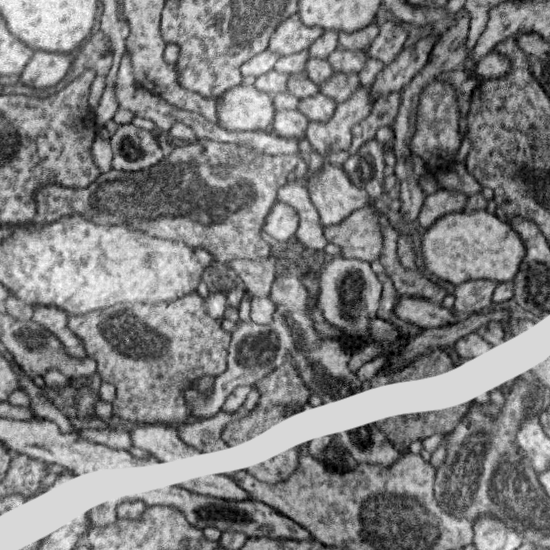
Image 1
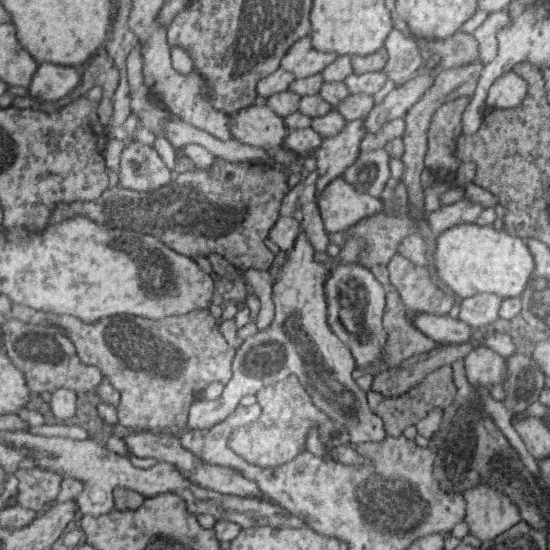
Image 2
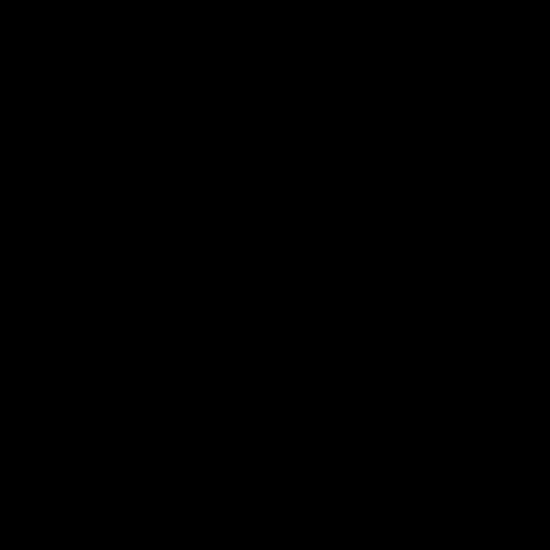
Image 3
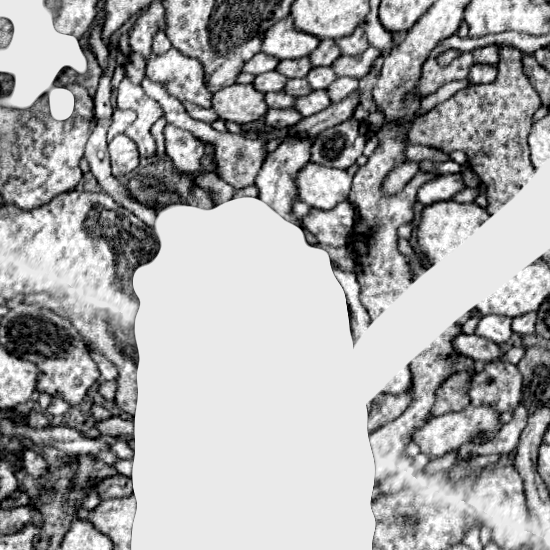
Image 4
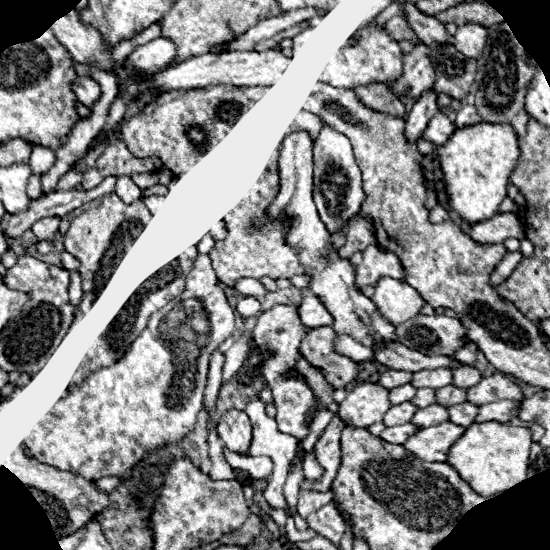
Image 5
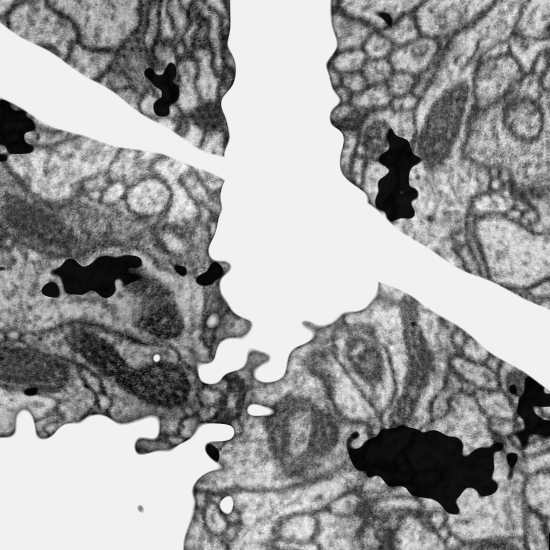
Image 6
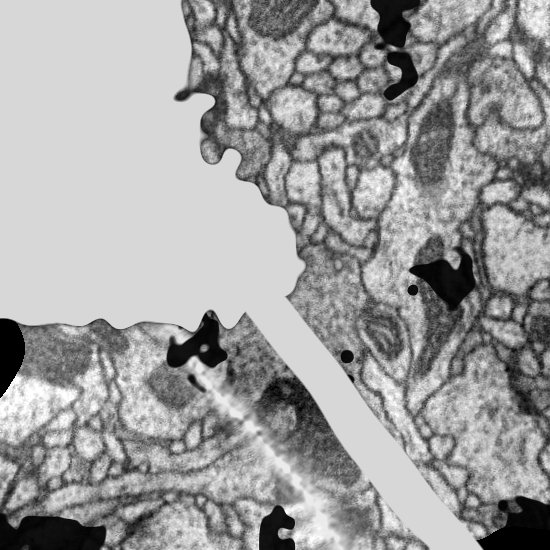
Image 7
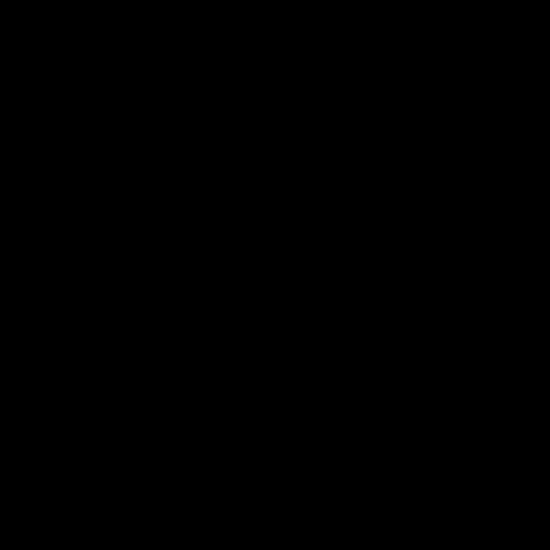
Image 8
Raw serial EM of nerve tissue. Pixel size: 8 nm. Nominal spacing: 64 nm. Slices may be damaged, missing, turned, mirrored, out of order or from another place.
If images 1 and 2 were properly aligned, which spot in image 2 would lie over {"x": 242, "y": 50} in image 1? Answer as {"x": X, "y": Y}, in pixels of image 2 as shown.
{"x": 250, "y": 69}

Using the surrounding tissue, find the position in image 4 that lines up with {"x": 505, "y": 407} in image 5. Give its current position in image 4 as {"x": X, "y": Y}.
{"x": 366, "y": 40}

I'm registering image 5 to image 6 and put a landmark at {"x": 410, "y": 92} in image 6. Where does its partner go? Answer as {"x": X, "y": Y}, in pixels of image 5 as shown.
{"x": 478, "y": 361}

